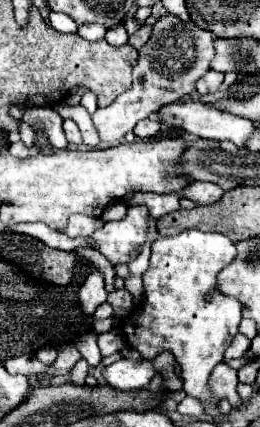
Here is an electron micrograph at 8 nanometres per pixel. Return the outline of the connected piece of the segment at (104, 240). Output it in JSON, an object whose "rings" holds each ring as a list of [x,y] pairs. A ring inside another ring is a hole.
{"rings":[[[130,206],[124,220],[108,222],[100,230],[96,230],[90,236],[92,244],[112,264],[130,262],[144,244],[146,218],[148,218],[146,206]]]}

